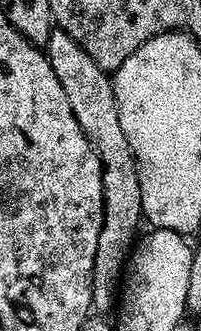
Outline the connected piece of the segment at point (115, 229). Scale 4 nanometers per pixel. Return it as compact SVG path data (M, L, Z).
M60 29L54 30L53 36L49 38L47 54L55 69L55 77L59 77L67 93L67 101L71 101L71 109L83 133L89 138L89 144L96 149L101 158L101 166L105 169L105 220L93 274L93 311L109 313L105 311L112 307L114 310L118 302L119 288L139 239L137 230L141 223L143 227L145 210L137 158L131 149L131 141L127 141L127 133L123 133L123 125L119 122L119 105L115 101L110 72L103 70L66 31Z

